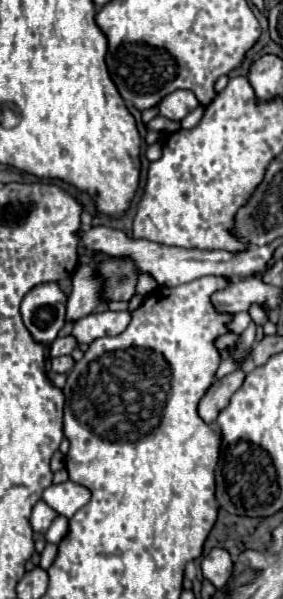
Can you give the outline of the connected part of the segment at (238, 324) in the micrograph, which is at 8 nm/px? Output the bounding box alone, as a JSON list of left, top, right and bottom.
[228,311,252,335]

